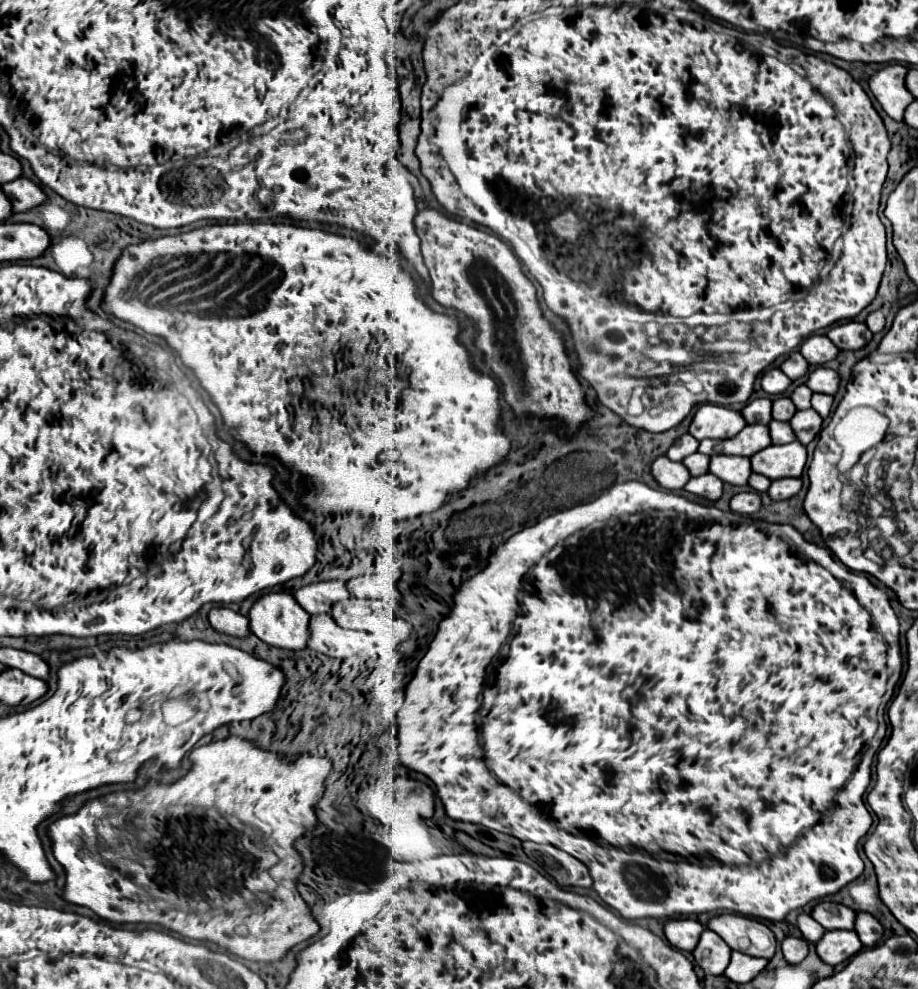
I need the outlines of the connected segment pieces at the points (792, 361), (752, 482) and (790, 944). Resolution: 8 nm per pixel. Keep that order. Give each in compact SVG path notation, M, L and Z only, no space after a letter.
M793 352L793 354L781 364L781 370L783 370L791 380L797 380L797 378L803 378L803 376L809 372L809 362L801 356L801 352Z
M751 474L751 478L749 478L749 486L755 488L757 492L767 492L769 486L771 486L771 480L769 480L767 476L763 476L763 474Z
M789 936L781 942L781 950L783 950L783 956L789 964L799 964L809 954L807 942L803 938L793 938L793 936Z

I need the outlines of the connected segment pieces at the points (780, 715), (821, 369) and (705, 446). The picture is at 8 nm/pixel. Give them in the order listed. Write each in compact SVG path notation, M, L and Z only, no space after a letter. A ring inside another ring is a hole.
M629 480L629 482L619 482L619 484L613 484L613 486L611 486L611 488L609 488L609 490L605 490L605 492L603 492L603 494L601 494L601 496L599 496L599 498L595 498L595 500L593 500L593 502L587 502L587 504L577 504L577 506L573 506L573 508L565 508L565 510L559 510L559 512L555 512L555 514L553 514L553 516L547 516L547 518L545 518L545 520L541 520L541 522L537 522L537 524L533 524L533 526L529 526L529 528L523 528L523 530L521 530L521 532L517 532L517 534L513 534L513 536L511 536L511 538L509 538L509 540L507 540L507 542L503 542L503 544L501 544L501 546L499 546L499 548L497 548L497 550L495 550L495 552L493 552L493 554L491 554L491 556L489 556L489 562L487 562L487 566L485 566L485 568L483 568L483 570L479 570L479 572L477 572L477 574L473 574L473 576L471 576L471 578L469 578L469 580L465 580L465 582L461 582L461 586L459 586L459 588L457 588L457 592L455 592L455 596L453 596L453 608L451 608L451 612L449 612L449 614L447 614L447 616L445 616L445 618L443 618L443 620L441 620L441 624L439 624L439 632L437 632L437 636L435 636L435 638L433 638L433 642L431 642L431 644L429 644L429 650L427 650L427 654L425 654L425 656L423 656L423 658L421 658L421 662L419 662L419 666L417 666L417 670L415 670L415 676L413 676L413 678L411 678L411 682L409 682L409 684L407 684L407 688L405 688L405 700L403 700L403 706L401 706L401 710L399 710L399 714L397 714L397 724L399 724L399 760L401 760L401 764L403 764L403 766L407 766L407 768L411 768L411 770L415 770L415 772L423 772L423 774L425 774L425 776L429 776L429 778L431 778L431 780L433 780L433 784L435 784L435 788L437 788L437 796L439 796L439 800L441 800L441 802L443 802L443 806L445 806L445 812L447 812L447 816L449 816L449 818L453 818L453 820L463 820L463 822L471 822L471 824L481 824L481 826L485 826L485 828L493 828L493 830L499 830L499 832L505 832L505 834L511 834L511 836L515 836L515 838L519 838L519 840L533 840L533 842L539 842L539 844L551 844L551 846L555 846L555 848L561 848L561 850L563 850L563 852L567 852L567 854L571 854L571 856L575 856L575 858L577 858L577 860L581 860L581 862L583 862L583 864L585 864L585 866L587 866L587 868L589 868L589 872L591 872L591 878L593 878L593 888L595 888L595 890L597 890L597 892L599 892L599 896L601 896L601 898L603 898L603 900L605 900L605 902L607 902L607 904L609 904L609 906L611 906L611 908L615 908L615 910L617 910L617 912L619 912L619 914L621 914L621 916L623 916L623 918L627 918L627 920L633 920L633 918L647 918L647 916L651 916L651 918L669 918L669 916L675 916L675 914L701 914L701 913L711 913L711 914L715 914L715 913L717 913L717 912L720 912L720 911L723 911L723 912L727 912L727 910L731 910L731 912L737 912L737 914L743 914L743 916L751 916L751 918L763 918L763 920L773 920L773 922L779 922L779 920L785 920L785 916L787 916L787 914L789 914L789 912L791 912L791 910L797 910L797 908L803 908L803 906L805 906L805 904L807 904L807 902L811 902L811 900L819 900L819 898L823 898L823 896L829 896L829 894L835 894L835 892L839 892L839 890L841 890L841 888L843 888L843 886L847 886L847 884L849 884L849 882L853 882L853 880L855 880L855 878L859 878L859 876L861 876L861 874L863 874L863 870L865 870L865 864L863 864L863 860L861 860L861 858L859 858L859 854L857 854L857 842L859 842L859 840L861 840L861 838L863 838L863 836L865 836L865 834L867 834L867 830L869 830L869 826L871 826L871 814L869 814L869 812L867 812L867 808L865 808L865 804L863 804L863 792L865 792L865 788L867 788L867 786L869 786L869 774L871 774L871 762L873 762L873 756L875 756L875 755L876 755L876 753L877 753L877 752L878 752L878 750L879 750L879 749L880 749L880 746L881 746L881 742L882 742L882 740L883 740L883 739L884 739L884 738L885 738L885 736L886 736L886 723L885 723L885 722L884 722L884 721L885 721L885 717L884 717L884 715L883 715L883 716L882 716L882 717L881 717L881 716L879 716L879 718L878 718L878 719L879 719L879 720L878 720L878 721L879 721L879 726L878 726L878 731L877 731L877 722L875 722L875 720L873 720L873 718L871 718L871 716L875 716L875 712L877 712L877 708L879 708L879 704L881 704L881 696L883 696L883 692L885 692L885 684L887 684L887 687L886 687L886 692L885 692L885 694L884 694L884 696L883 696L883 697L882 697L882 701L883 701L883 702L884 702L884 703L887 703L887 702L889 702L889 701L890 701L890 700L891 700L891 699L892 699L892 697L893 697L893 693L894 693L894 688L895 688L895 686L896 686L896 684L897 684L897 682L898 682L898 681L899 681L899 679L900 679L900 677L901 677L901 672L902 672L902 658L901 658L901 646L899 646L899 620L897 620L897 614L895 614L895 610L893 610L893 608L891 608L891 602L889 602L889 594L887 594L887 592L885 592L885 590L883 590L883 588L879 588L879 586L875 586L875 584L871 584L871 582L869 582L869 578L865 578L865 576L863 576L863 574L857 574L857 572L851 572L851 570L841 570L841 568L839 568L839 566L833 566L833 568L829 568L829 572L827 572L827 568L828 568L828 567L829 567L829 566L830 566L830 565L831 565L831 563L832 563L832 562L833 562L833 561L834 561L834 557L833 557L833 555L832 555L832 553L831 553L831 551L830 551L830 550L829 550L829 549L828 549L828 548L826 548L826 547L821 547L821 546L817 546L817 544L811 544L811 542L807 542L807 540L805 540L805 538L803 538L803 536L801 536L801 534L799 534L799 532L797 532L797 530L795 530L795 528L793 528L793 526L787 526L787 528L783 528L783 538L781 538L781 534L779 534L779 532L775 532L775 534L777 534L777 536L771 536L771 532L769 532L769 528L763 528L763 526L759 526L759 528L757 528L757 526L753 526L753 524L739 524L739 526L725 526L725 524L721 524L721 520L723 520L723 518L722 518L722 516L723 516L723 515L724 515L724 512L722 512L722 511L721 511L721 510L719 510L719 509L718 509L718 508L716 508L716 507L715 507L715 506L704 506L704 505L703 505L703 504L697 504L697 502L693 502L693 500L689 500L689 498L685 498L685 496L681 496L681 494L675 494L675 492L671 492L671 490L655 490L655 488L649 488L649 486L647 486L647 484L643 484L643 482L637 482L637 480ZM643 510L677 510L677 512L643 512ZM587 528L588 528L588 531L590 531L590 532L591 532L591 534L585 534L585 532L579 532L579 534L573 534L573 532L578 532L578 531L581 531L581 530L584 530L584 529L587 529ZM527 570L529 570L529 576L527 576L527 580L525 580L525 582L527 582L527 588L529 588L529 590L531 590L531 592L533 592L533 594L523 594L523 592L521 592L521 590L519 590L519 580L521 580L521 578L523 578L523 576L525 576L525 574L527 574ZM485 666L487 666L487 668L489 668L489 670L493 670L493 672L495 672L495 684L493 684L493 686L489 686L489 688L485 688L485 692L483 692L483 702L481 702L481 708L479 708L479 692L481 692L481 688L483 688L483 680L485 680ZM475 712L483 712L483 718L481 718L481 728L479 728L479 730L477 730L477 726L475 726L475 722L473 722L473 720L475 720ZM869 742L871 742L871 748L869 748L869 750L867 750L867 752L865 752L865 754L863 754L863 748L865 748L865 744L869 744ZM833 796L835 796L835 808L833 808L833 812L831 812L831 814L829 814L829 816L823 816L823 812L825 812L825 810L827 810L827 808L829 808L829 806L831 806L831 804L833 804ZM759 852L781 852L781 854L777 854L777 856L771 856L771 860L763 860L763 864L759 864ZM705 856L711 856L711 858L714 858L714 859L715 859L715 860L717 860L717 861L719 861L719 862L723 862L723 864L713 864L713 866L685 866L685 864L689 864L689 862L669 862L669 858L675 858L675 860L684 860L684 861L688 861L688 860L689 860L689 859L690 859L690 858L691 858L691 861L694 861L694 860L695 860L695 861L696 861L696 860L697 860L697 857L698 857L698 861L700 861L700 860L701 860L701 859L702 859L702 858L703 858L703 857L705 857Z
M817 366L811 374L809 374L809 380L807 380L807 386L813 390L813 392L821 392L821 394L835 394L837 388L839 388L839 372L837 370L831 370L831 368L825 368L825 366Z
M747 424L737 436L727 440L701 440L699 452L713 456L715 450L763 450L771 444L769 426L765 424Z

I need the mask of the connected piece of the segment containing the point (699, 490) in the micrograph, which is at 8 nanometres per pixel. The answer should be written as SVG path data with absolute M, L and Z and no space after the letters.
M703 474L697 478L691 478L685 486L687 492L697 494L697 496L705 496L709 500L719 500L721 498L721 490L723 490L723 482L715 476L715 474Z

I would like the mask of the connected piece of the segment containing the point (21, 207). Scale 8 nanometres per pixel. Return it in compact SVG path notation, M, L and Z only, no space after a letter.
M19 178L19 180L7 182L1 188L3 188L3 192L7 192L7 196L11 196L15 212L27 212L27 210L33 210L47 202L45 188L29 178Z

